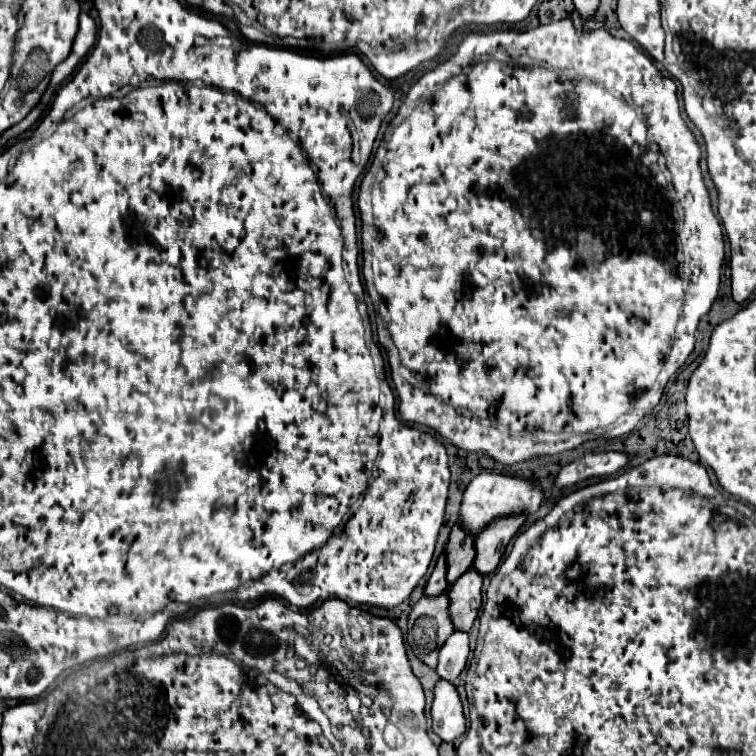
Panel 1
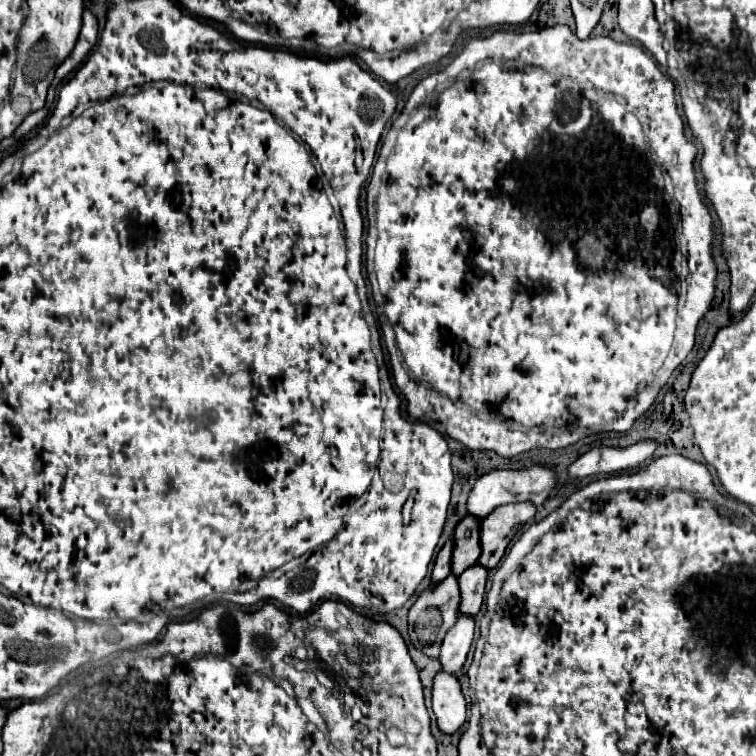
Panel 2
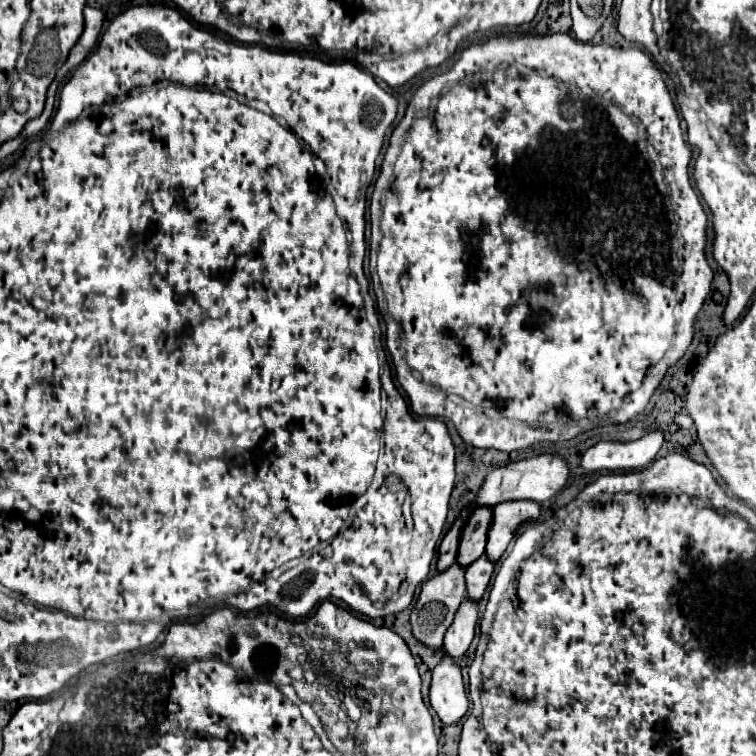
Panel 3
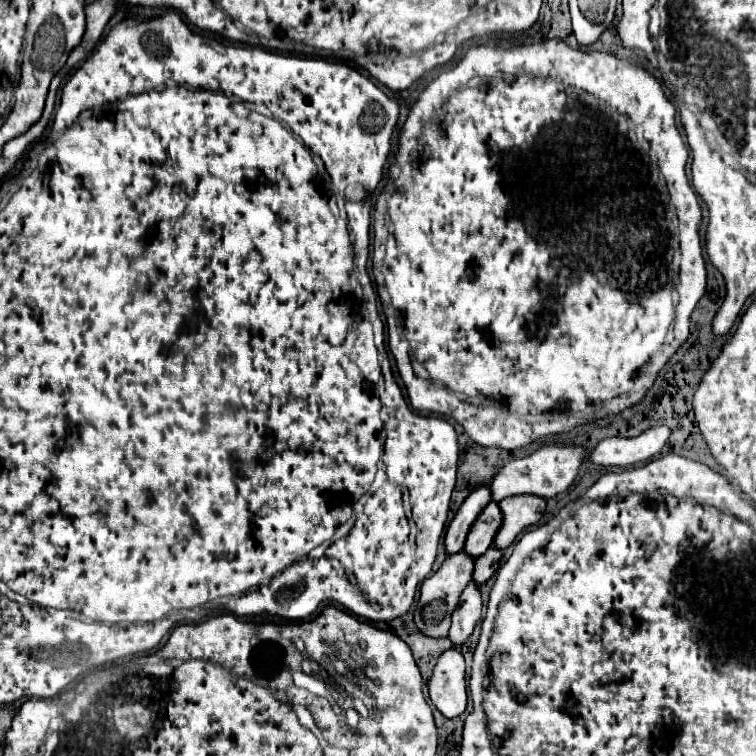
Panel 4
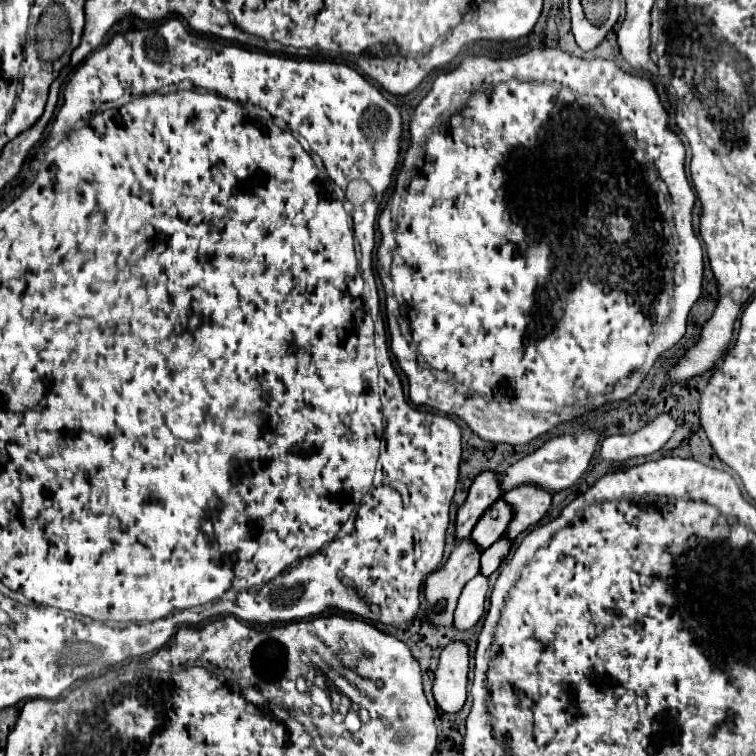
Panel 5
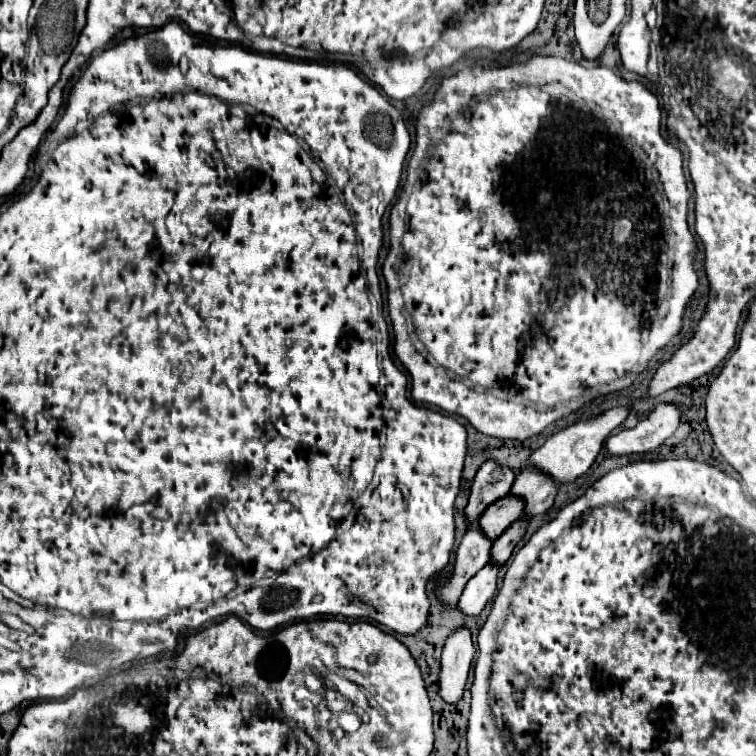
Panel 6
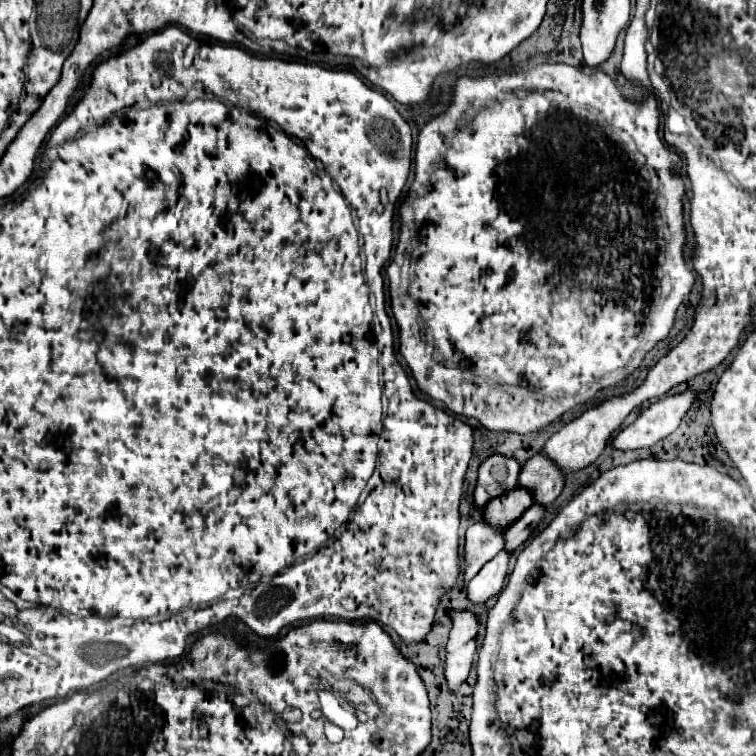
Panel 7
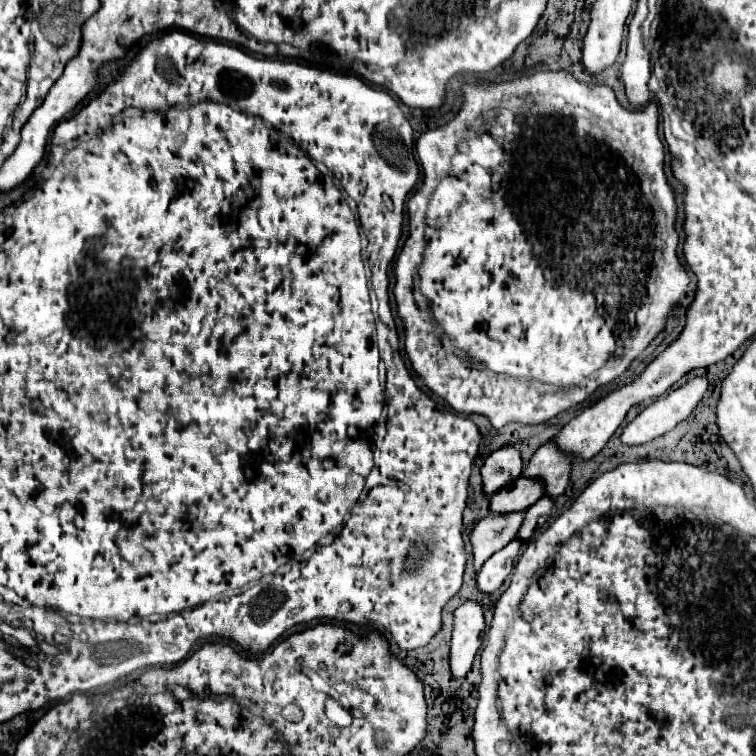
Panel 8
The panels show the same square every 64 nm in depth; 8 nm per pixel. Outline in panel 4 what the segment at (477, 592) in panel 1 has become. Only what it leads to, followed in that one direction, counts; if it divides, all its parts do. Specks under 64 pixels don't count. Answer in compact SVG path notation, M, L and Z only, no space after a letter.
M488 548L488 552L484 552L480 558L476 558L476 570L472 572L472 582L478 586L486 584L488 578L496 572L500 558L502 558L502 552L496 548Z

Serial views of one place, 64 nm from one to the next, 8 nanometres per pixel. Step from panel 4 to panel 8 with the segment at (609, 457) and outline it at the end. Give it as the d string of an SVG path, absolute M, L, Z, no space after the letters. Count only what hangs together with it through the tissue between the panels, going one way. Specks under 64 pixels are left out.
M692 378L688 384L680 386L678 390L672 390L668 396L662 396L658 400L654 400L650 406L646 406L622 432L620 442L624 446L638 446L638 444L646 444L652 442L658 436L668 434L674 426L678 426L684 418L690 416L690 412L696 408L696 404L702 400L704 392L708 388L708 380L706 378Z

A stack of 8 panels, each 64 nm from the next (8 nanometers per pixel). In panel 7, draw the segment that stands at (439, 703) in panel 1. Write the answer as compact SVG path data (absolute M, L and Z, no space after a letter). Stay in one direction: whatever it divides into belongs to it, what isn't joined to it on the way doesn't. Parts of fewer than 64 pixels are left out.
M454 612L454 626L446 644L446 668L444 678L448 690L454 692L462 682L466 682L472 658L476 654L476 632L478 620L472 612Z

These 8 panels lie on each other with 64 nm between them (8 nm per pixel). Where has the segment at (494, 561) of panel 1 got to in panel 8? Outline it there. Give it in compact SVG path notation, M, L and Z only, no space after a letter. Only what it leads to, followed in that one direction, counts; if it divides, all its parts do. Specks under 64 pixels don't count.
M554 442L540 446L530 458L528 466L522 470L522 476L540 480L544 484L544 494L550 498L560 496L570 480L572 460L556 448Z

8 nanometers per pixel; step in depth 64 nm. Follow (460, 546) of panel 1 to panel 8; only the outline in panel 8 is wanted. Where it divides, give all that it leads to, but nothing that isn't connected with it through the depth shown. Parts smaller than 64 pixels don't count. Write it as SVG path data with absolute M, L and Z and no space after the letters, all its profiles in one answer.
M520 476L516 482L508 484L490 498L490 514L522 512L542 496L544 496L544 484L540 484L540 480Z

